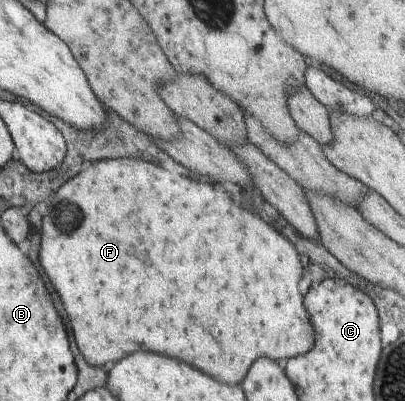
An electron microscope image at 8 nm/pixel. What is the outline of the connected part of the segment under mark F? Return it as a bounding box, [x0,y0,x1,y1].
[39,157,314,385]

